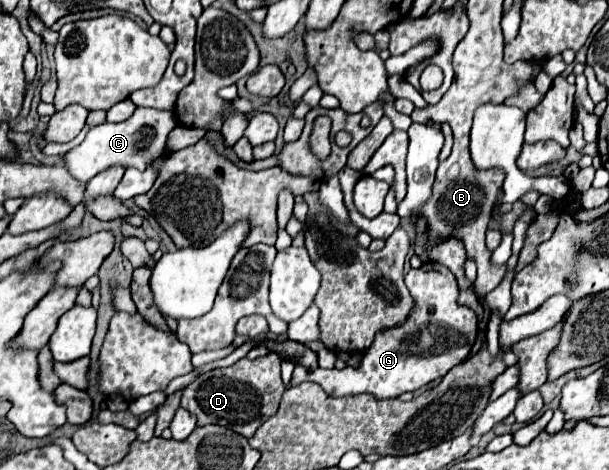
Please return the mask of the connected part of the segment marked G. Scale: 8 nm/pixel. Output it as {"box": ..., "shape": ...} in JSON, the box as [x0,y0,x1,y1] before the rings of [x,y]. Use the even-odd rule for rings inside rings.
{"box":[290,261,478,399],"shape":[[[426,261],[420,269],[410,269],[410,273],[406,273],[406,287],[414,299],[412,313],[396,329],[378,331],[358,369],[318,367],[310,371],[296,365],[290,385],[300,385],[302,381],[312,379],[332,397],[370,393],[376,399],[392,399],[444,377],[454,365],[462,363],[476,339],[478,321],[474,311],[458,305],[459,287],[454,273],[436,261]]]}

